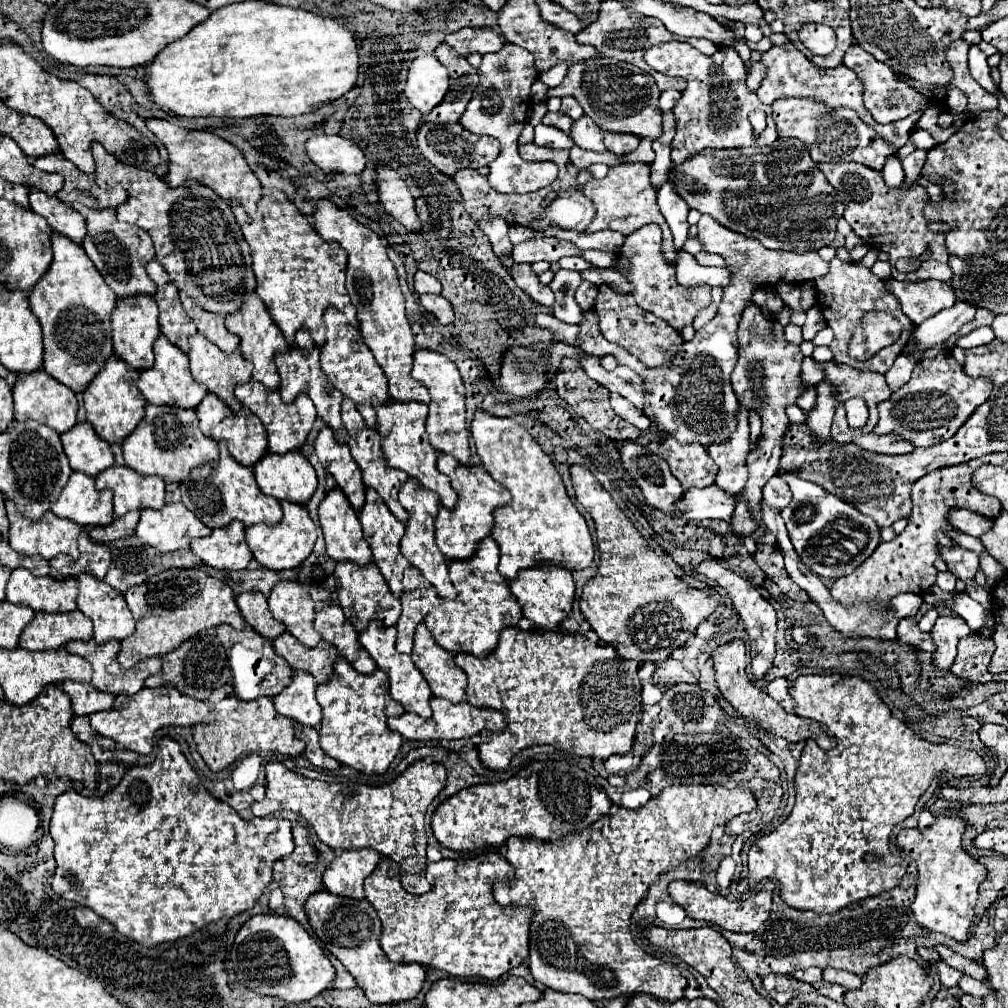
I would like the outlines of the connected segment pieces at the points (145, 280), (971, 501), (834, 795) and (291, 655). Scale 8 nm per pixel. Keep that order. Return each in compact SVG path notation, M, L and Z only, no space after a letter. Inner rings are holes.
M74 203L72 207L76 211L80 211L82 217L86 219L88 237L84 239L82 247L86 251L88 259L94 263L94 267L100 271L100 275L108 283L108 287L120 299L132 297L132 295L138 295L138 293L144 293L144 295L152 297L156 293L156 283L150 281L150 277L146 275L146 265L154 259L154 247L152 247L150 235L144 233L136 225L118 221L114 209L94 211L94 209L88 209L88 207L80 205L80 203Z
M960 463L956 467L940 467L930 471L922 479L912 485L912 515L908 517L906 529L888 543L880 543L876 551L860 565L854 573L840 577L832 583L830 593L840 605L860 605L860 603L890 603L892 597L900 593L918 593L928 591L938 575L934 561L940 559L938 551L938 533L956 531L956 527L948 521L952 509L970 509L988 519L996 519L1000 515L1000 505L996 497L984 495L972 487L972 463Z
M800 675L790 687L790 695L796 701L794 713L826 725L828 731L836 737L836 747L822 751L814 741L806 741L794 781L796 805L778 829L760 837L750 847L748 877L744 889L752 889L756 883L770 879L778 883L780 897L788 907L826 915L836 913L866 897L876 897L902 881L906 873L906 861L890 853L888 839L892 829L912 815L918 799L930 787L936 775L942 771L948 771L956 777L982 775L986 767L976 751L924 741L918 733L908 729L888 711L872 685L858 677Z
M290 633L280 635L272 641L274 651L288 661L294 671L310 673L318 683L326 683L334 675L334 663L338 659L336 647L320 643L316 647L304 647Z

